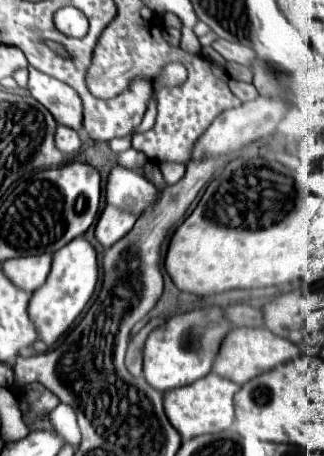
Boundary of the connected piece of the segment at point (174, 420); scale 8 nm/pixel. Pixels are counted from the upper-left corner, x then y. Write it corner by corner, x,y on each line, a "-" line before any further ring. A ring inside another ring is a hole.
209,374
189,386
181,386
177,390
167,390
165,396
165,412
169,416
169,422
177,432
181,434
183,440
191,440
203,434
217,434
221,428
229,430
235,424
235,408
233,408
233,396
237,394
239,386
233,384
231,380

